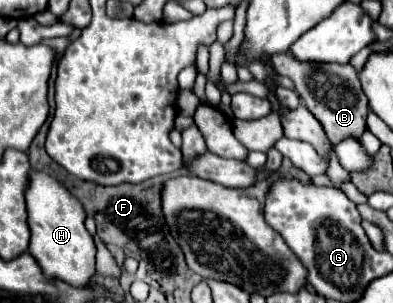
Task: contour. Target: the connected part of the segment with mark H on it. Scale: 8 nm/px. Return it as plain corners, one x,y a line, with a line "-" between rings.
30,172
26,188
26,210
30,226
30,248
28,252
38,260
48,278
60,278
72,286
84,286
96,274
96,248
94,240
84,228
86,212
78,198
48,174

